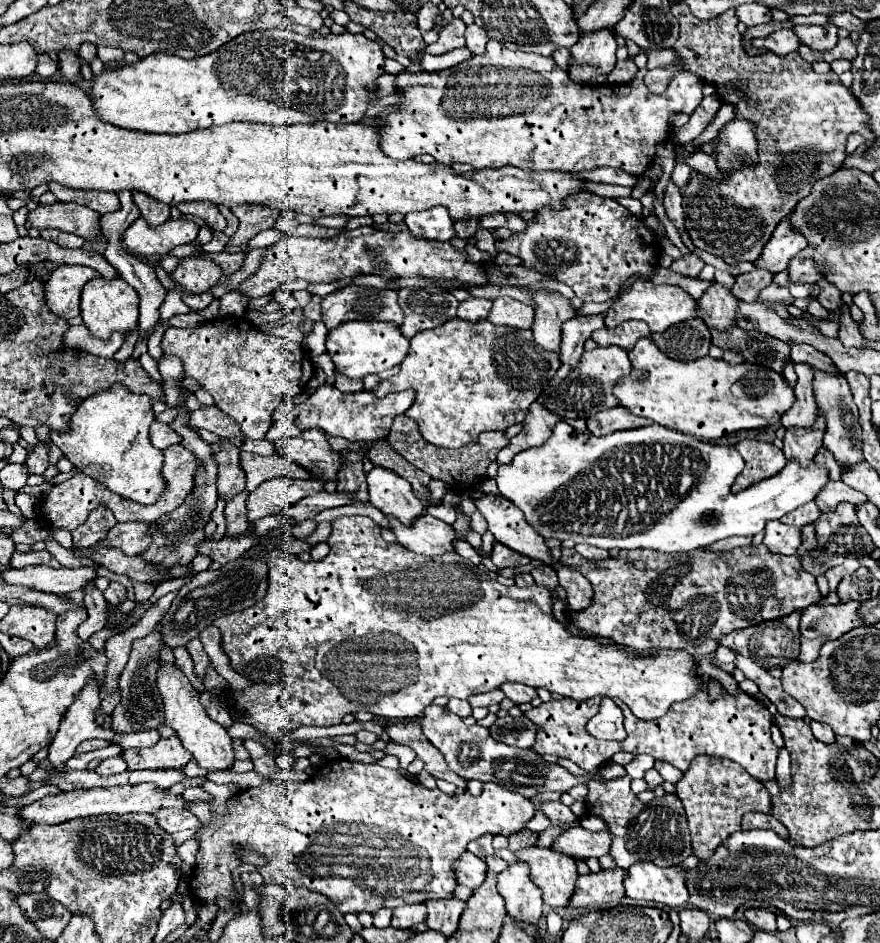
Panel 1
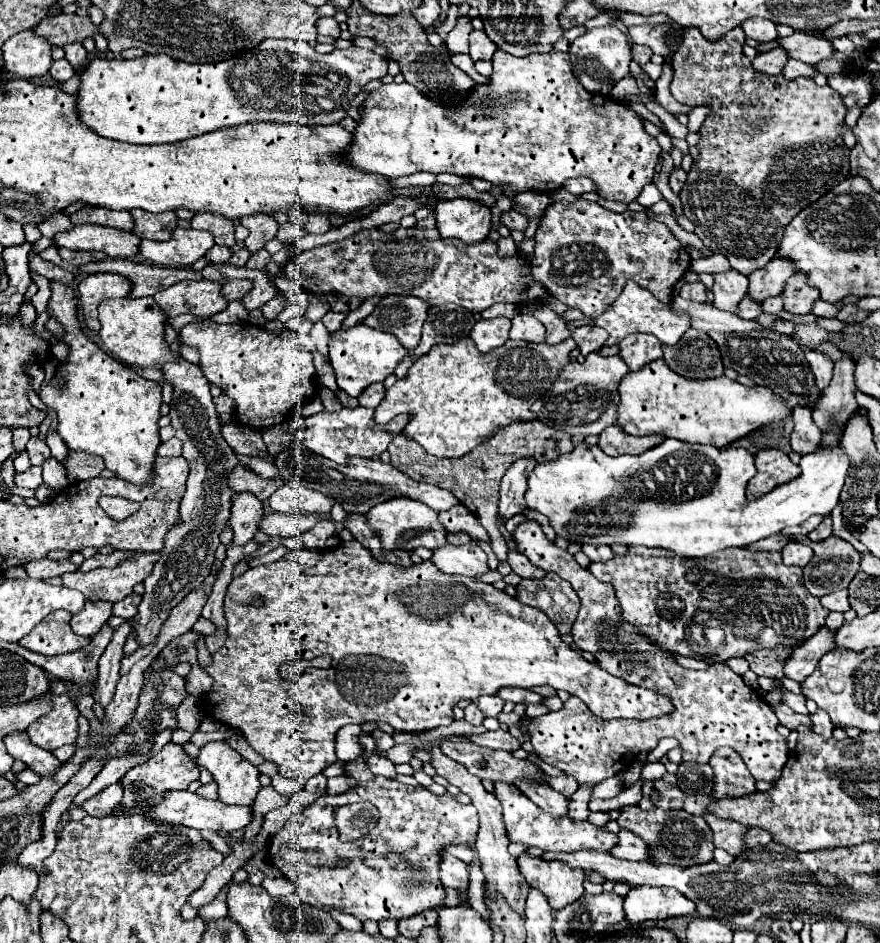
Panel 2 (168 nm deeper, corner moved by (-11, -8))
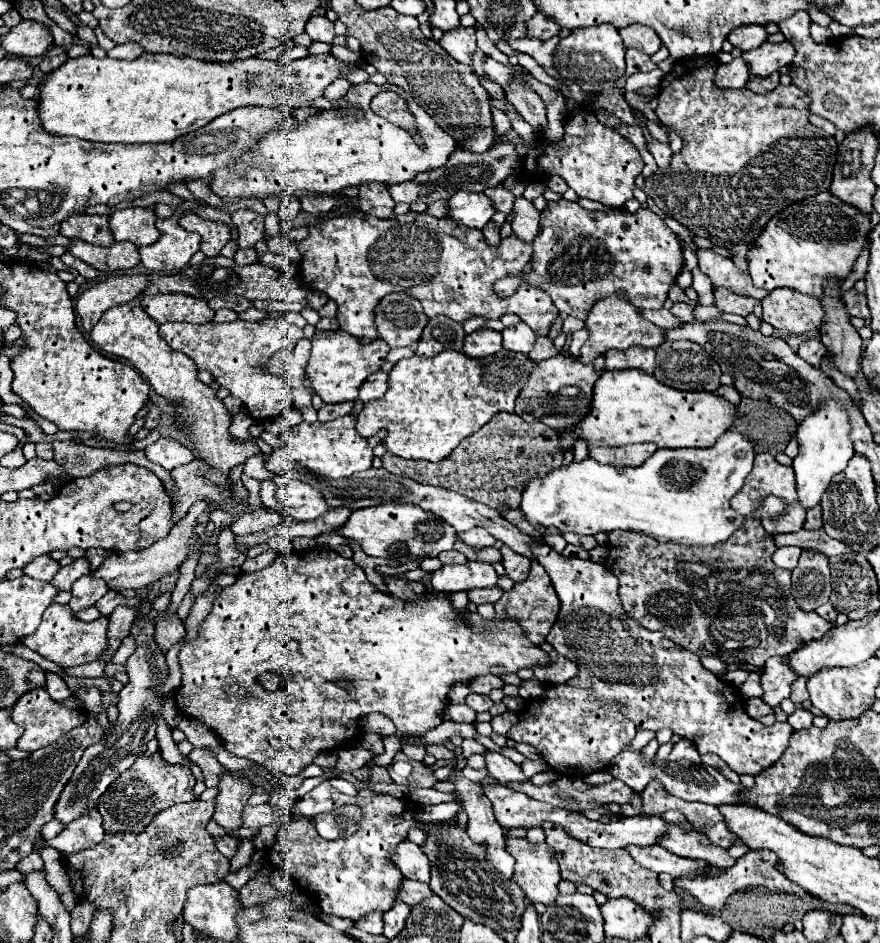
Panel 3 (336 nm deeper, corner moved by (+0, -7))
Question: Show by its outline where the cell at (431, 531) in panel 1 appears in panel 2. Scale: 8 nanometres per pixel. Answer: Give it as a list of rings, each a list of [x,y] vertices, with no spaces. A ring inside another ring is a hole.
[[[471,541],[465,547],[453,547],[447,543],[447,547],[441,547],[439,551],[433,551],[435,567],[447,575],[465,575],[465,577],[479,577],[489,569],[487,555],[483,549]]]

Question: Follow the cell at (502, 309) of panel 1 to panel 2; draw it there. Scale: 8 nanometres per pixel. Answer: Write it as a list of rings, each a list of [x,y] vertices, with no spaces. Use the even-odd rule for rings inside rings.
[[[517,313],[513,317],[513,327],[511,327],[511,339],[515,341],[527,341],[527,343],[545,343],[545,327],[539,319],[533,315]]]

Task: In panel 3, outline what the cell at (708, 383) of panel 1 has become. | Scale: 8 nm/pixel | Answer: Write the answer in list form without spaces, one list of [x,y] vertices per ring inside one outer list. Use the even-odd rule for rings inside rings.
[[[642,370],[604,372],[594,388],[592,412],[574,430],[562,432],[560,448],[572,448],[578,436],[596,446],[654,442],[658,448],[708,448],[734,426],[736,416],[738,406],[718,394],[672,390]]]

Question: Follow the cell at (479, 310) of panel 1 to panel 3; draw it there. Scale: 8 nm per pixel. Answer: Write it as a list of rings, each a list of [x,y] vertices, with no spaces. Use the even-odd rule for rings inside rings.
[[[490,328],[476,330],[464,338],[462,352],[470,358],[484,358],[502,350],[502,334]]]

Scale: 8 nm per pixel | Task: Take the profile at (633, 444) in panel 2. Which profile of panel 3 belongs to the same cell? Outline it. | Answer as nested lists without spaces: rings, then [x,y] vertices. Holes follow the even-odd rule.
[[[652,442],[620,446],[620,448],[588,446],[588,454],[594,460],[598,460],[600,464],[616,464],[616,466],[640,466],[654,452],[656,452],[656,446]]]

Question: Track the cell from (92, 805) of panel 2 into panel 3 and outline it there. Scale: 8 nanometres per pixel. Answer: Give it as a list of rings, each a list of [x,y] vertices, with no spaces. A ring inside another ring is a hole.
[[[92,808],[88,814],[84,814],[84,818],[76,818],[76,822],[70,822],[56,838],[46,840],[44,846],[50,844],[56,850],[60,850],[62,856],[66,856],[70,852],[92,848],[98,842],[102,842],[102,838],[104,838],[104,828],[100,822],[100,812]]]

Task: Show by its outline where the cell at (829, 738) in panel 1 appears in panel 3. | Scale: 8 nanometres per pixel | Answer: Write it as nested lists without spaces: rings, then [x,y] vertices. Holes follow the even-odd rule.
[[[796,710],[794,714],[788,716],[788,724],[794,728],[794,730],[802,730],[802,728],[810,728],[812,726],[812,718],[814,714],[810,710]]]

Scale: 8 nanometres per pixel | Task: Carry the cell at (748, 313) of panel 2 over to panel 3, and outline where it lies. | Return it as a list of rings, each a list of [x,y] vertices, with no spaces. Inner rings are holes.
[[[696,306],[694,308],[694,318],[696,320],[700,320],[700,322],[704,322],[704,320],[716,320],[716,318],[720,318],[722,316],[722,312],[720,312],[720,308],[718,306]]]

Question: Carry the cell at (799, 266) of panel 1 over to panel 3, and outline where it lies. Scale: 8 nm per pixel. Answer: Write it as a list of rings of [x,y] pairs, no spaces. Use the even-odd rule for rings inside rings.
[[[776,288],[760,302],[764,308],[762,320],[794,336],[816,332],[820,328],[820,318],[824,318],[824,310],[820,310],[818,298],[800,294],[790,288]]]

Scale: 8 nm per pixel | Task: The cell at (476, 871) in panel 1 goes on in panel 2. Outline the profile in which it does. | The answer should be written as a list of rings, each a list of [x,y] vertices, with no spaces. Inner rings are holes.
[[[443,853],[439,867],[441,867],[441,871],[439,871],[439,881],[441,881],[445,887],[465,889],[465,887],[469,885],[467,863],[451,857],[449,853]]]

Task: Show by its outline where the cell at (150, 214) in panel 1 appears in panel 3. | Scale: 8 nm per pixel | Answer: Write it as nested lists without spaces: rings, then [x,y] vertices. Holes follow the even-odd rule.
[[[122,208],[110,216],[110,226],[116,242],[130,240],[136,246],[148,246],[160,238],[156,230],[156,214],[150,208]]]

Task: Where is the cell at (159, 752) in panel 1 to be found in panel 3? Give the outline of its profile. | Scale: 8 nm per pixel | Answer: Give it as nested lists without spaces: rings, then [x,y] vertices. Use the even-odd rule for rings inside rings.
[[[154,752],[152,756],[140,756],[132,768],[128,768],[108,790],[100,796],[100,802],[96,808],[100,810],[104,818],[104,830],[106,832],[140,832],[144,826],[164,808],[170,808],[180,802],[192,802],[196,796],[192,794],[194,776],[188,766],[170,764],[162,758],[160,752]]]

